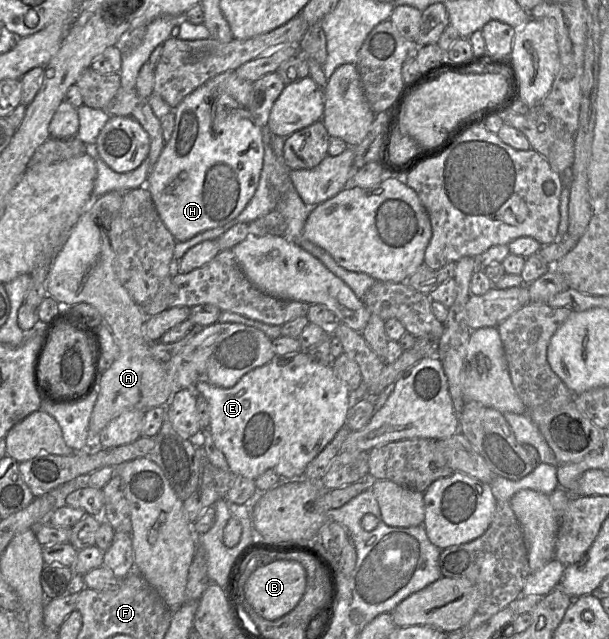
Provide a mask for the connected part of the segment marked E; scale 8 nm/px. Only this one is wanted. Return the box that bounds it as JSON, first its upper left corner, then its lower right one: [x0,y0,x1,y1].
[193,350,350,480]

